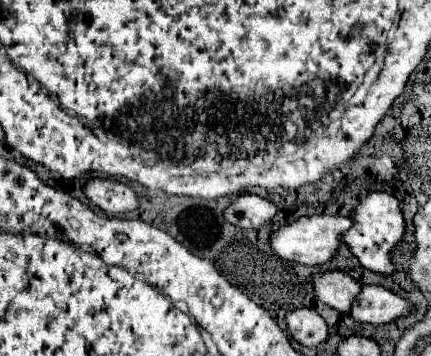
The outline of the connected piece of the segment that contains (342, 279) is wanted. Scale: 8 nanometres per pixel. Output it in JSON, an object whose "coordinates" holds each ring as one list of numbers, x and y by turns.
{"coordinates":[[333,269,333,271,325,271,325,273,317,273,313,277,313,285,315,285,315,295,317,299,321,299,323,303,327,303,329,307,347,313,351,303,355,301,361,283,355,281,349,273]]}

